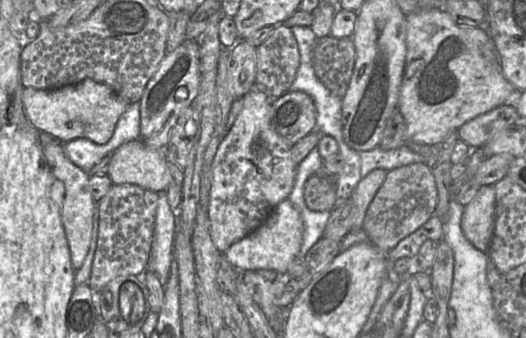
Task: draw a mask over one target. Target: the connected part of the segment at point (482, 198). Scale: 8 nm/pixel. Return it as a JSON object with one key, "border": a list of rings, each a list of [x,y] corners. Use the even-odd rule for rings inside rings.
{"border":[[[493,185],[482,186],[464,208],[462,229],[477,249],[488,252],[495,226],[496,199]]]}

